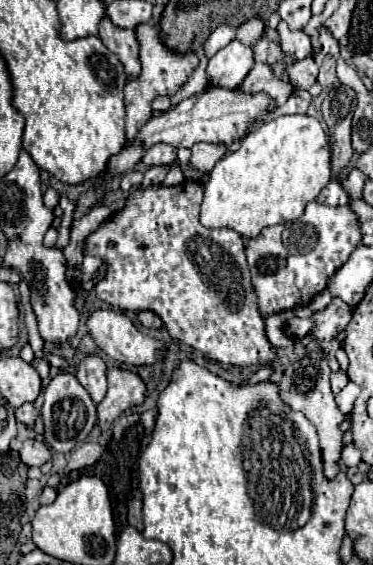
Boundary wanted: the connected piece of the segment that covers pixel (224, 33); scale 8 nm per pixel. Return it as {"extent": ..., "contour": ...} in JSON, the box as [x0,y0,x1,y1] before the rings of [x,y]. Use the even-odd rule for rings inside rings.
{"extent":[204,24,236,58],"contour":[[[226,24],[218,26],[204,42],[204,56],[212,58],[220,48],[224,48],[228,44],[228,40],[234,40],[234,36],[236,36],[236,30],[232,26],[226,26]]]}

